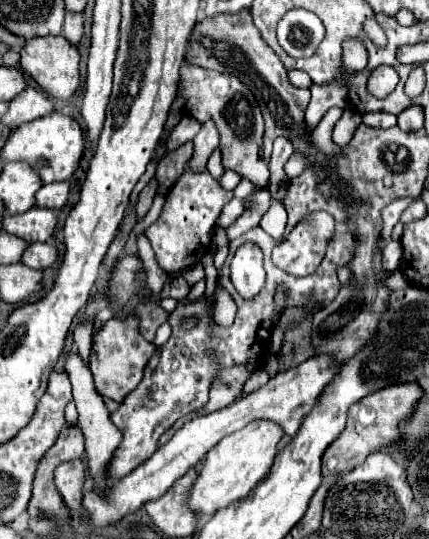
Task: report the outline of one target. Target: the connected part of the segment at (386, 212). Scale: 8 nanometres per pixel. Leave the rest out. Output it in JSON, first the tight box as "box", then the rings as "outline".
{"box":[380,198,413,239],"outline":[[[403,198],[403,200],[397,200],[397,202],[391,202],[387,208],[383,208],[381,212],[381,218],[383,218],[383,228],[381,228],[380,239],[391,238],[393,226],[399,222],[403,210],[413,202],[413,198]]]}

